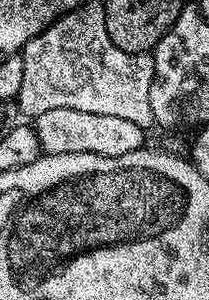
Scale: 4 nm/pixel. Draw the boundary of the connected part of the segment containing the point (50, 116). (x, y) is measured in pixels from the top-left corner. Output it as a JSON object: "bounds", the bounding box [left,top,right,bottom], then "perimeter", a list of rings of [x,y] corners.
{"bounds":[33,110,144,158],"perimeter":[[[45,110],[45,114],[34,117],[33,127],[40,149],[48,156],[101,154],[117,158],[117,154],[133,154],[133,150],[144,147],[144,128],[110,114],[88,114],[85,110]]]}

